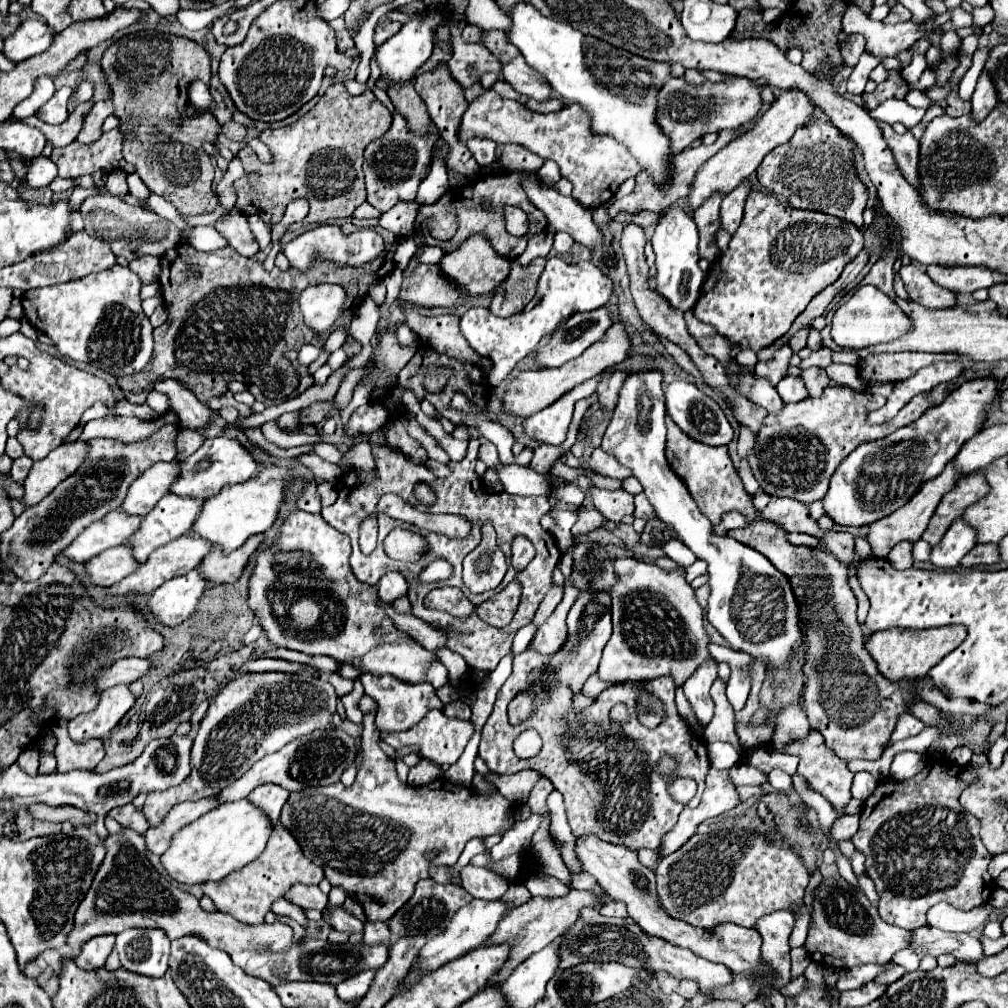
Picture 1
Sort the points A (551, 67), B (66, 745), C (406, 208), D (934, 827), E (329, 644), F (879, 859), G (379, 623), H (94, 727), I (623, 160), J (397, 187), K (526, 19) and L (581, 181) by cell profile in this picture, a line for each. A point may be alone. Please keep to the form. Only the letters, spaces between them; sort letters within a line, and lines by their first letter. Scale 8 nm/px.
A K
B
C
D F
E G
H
I L
J

